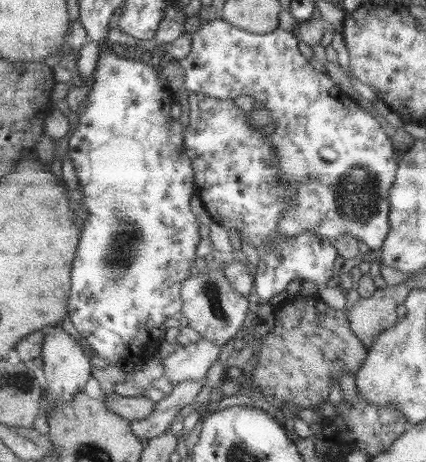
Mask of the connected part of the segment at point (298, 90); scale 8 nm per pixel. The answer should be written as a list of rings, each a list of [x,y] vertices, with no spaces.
[[[215,19],[209,23],[202,24],[193,35],[193,43],[191,44],[191,51],[188,57],[176,61],[180,67],[185,71],[184,87],[188,92],[200,93],[203,95],[208,95],[214,99],[235,99],[238,96],[250,96],[257,101],[257,103],[262,104],[262,108],[270,110],[271,119],[276,123],[276,132],[269,135],[269,139],[273,142],[274,150],[276,154],[279,155],[281,163],[281,171],[283,171],[283,179],[286,182],[286,188],[292,192],[292,205],[282,211],[280,215],[280,221],[278,221],[277,233],[266,243],[276,243],[279,241],[285,241],[285,239],[293,239],[296,235],[299,235],[303,229],[311,229],[315,231],[321,239],[326,239],[331,243],[334,242],[335,238],[338,236],[348,233],[355,236],[359,241],[362,240],[366,242],[366,245],[370,250],[380,250],[382,248],[384,239],[389,231],[389,213],[390,213],[390,203],[388,201],[388,196],[390,196],[390,186],[395,181],[395,174],[397,171],[398,163],[394,155],[394,147],[391,143],[391,139],[386,136],[386,132],[378,124],[375,117],[365,111],[362,105],[357,103],[355,99],[349,97],[345,90],[339,88],[330,76],[324,72],[316,71],[306,57],[300,54],[298,50],[298,43],[300,43],[300,38],[294,34],[296,29],[291,31],[286,31],[279,26],[269,31],[265,34],[257,34],[256,32],[246,31],[245,29],[240,29],[234,27],[231,23],[224,21],[222,19]]]

